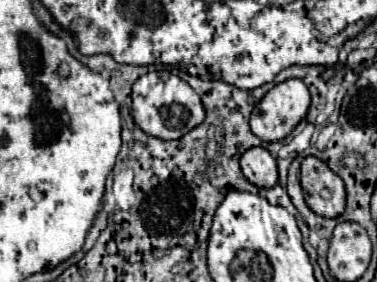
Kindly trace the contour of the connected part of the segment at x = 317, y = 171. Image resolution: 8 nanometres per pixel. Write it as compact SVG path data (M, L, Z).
M305 157L301 161L301 187L311 211L321 217L339 217L345 211L345 183L325 161Z

